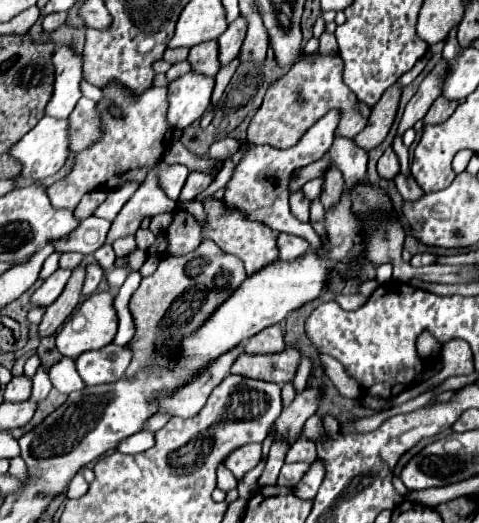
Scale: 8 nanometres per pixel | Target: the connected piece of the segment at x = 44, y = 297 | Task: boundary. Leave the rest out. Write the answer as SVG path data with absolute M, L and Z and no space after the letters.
M57 269L49 279L43 281L43 285L31 295L31 305L33 307L49 307L65 289L67 281L71 277L71 271Z

